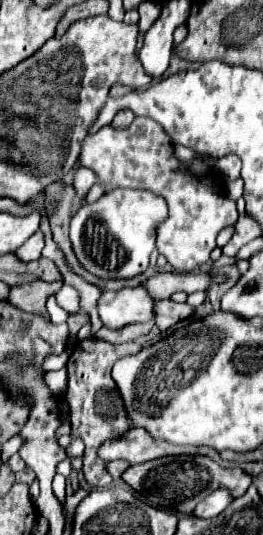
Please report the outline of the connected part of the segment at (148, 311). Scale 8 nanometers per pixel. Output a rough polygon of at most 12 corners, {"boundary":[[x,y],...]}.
{"boundary":[[143,286],[103,292],[107,328],[151,322],[155,300]]}

